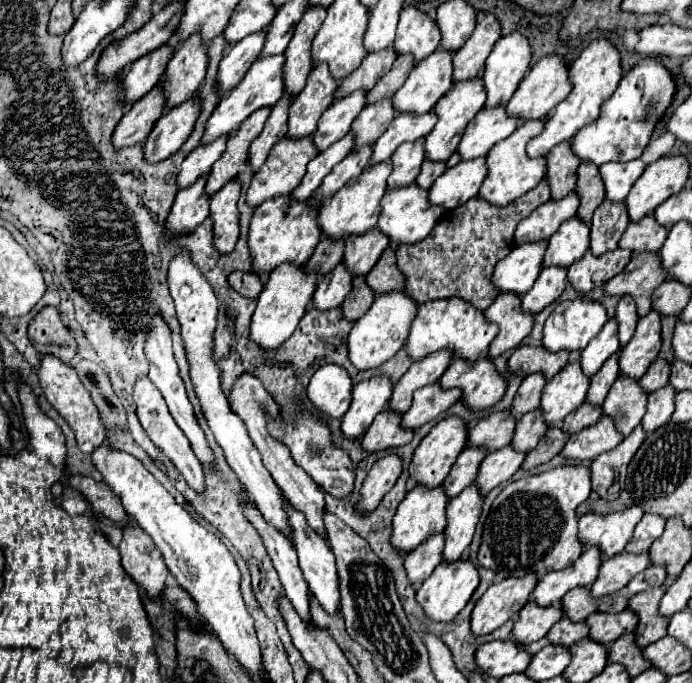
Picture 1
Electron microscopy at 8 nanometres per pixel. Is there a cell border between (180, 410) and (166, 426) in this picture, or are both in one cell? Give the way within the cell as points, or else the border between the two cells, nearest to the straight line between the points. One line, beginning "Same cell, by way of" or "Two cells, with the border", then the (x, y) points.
Two cells, with the border (148, 376), (162, 394), (170, 410), (170, 415), (176, 421), (176, 425), (182, 430), (182, 433), (188, 438), (196, 457), (202, 462), (203, 467)

